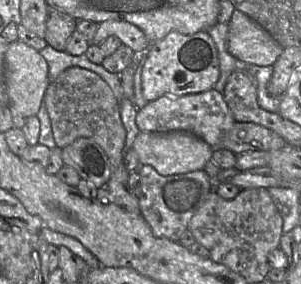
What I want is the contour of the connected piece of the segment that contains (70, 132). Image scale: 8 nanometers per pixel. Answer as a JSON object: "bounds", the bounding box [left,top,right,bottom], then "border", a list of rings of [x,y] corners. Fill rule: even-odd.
{"bounds":[43,67,141,215],"border":[[[70,67],[49,83],[43,103],[50,119],[55,147],[62,149],[76,140],[88,139],[107,155],[111,176],[106,184],[96,190],[92,200],[101,204],[113,204],[132,214],[141,215],[138,197],[129,192],[127,187],[129,173],[123,163],[127,132],[121,120],[120,104],[108,84],[89,70]]]}

